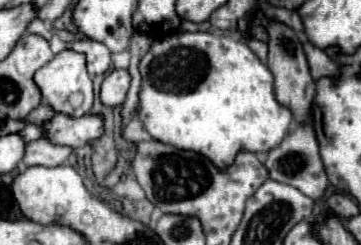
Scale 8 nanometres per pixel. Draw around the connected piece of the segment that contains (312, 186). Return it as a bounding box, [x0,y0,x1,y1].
[264,123,328,199]

